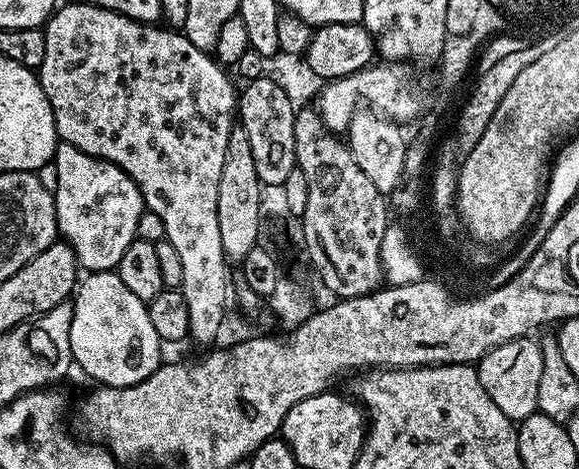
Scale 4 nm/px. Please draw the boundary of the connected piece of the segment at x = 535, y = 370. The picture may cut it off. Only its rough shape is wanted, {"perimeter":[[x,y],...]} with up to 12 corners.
{"perimeter":[[524,336],[477,363],[489,400],[516,424],[539,409],[543,357]]}

